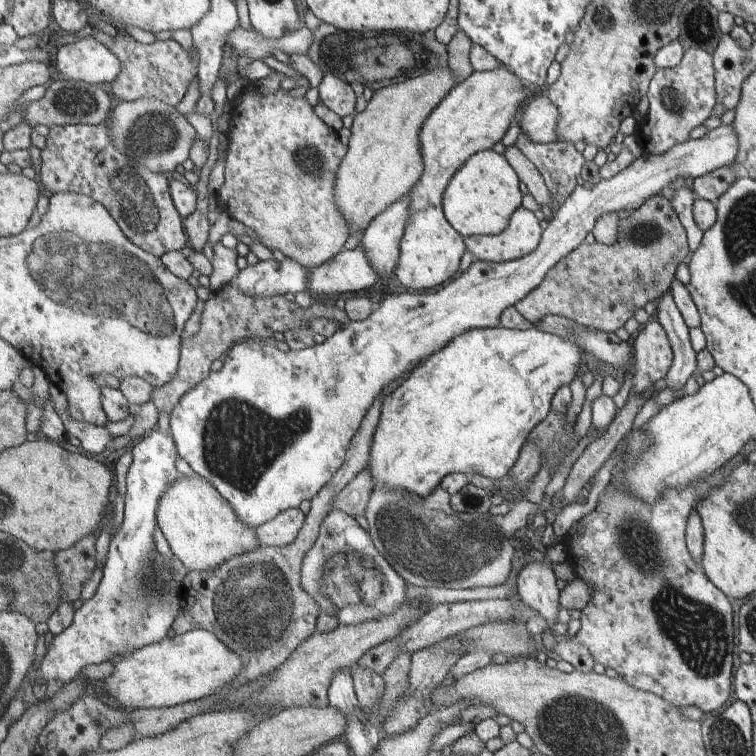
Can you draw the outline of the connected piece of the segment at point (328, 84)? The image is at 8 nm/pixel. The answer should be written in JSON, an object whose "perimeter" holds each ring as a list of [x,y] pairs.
{"perimeter":[[[328,73],[322,84],[321,99],[340,116],[356,117],[358,110],[358,96],[352,84],[342,80],[341,75]]]}

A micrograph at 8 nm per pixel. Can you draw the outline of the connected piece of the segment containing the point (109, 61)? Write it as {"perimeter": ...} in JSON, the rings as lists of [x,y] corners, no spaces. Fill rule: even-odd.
{"perimeter":[[[88,31],[82,35],[82,40],[64,45],[58,51],[55,51],[54,66],[57,70],[66,74],[68,80],[101,85],[107,85],[118,80],[123,71],[123,61],[120,60],[120,57],[108,45],[102,44]]]}

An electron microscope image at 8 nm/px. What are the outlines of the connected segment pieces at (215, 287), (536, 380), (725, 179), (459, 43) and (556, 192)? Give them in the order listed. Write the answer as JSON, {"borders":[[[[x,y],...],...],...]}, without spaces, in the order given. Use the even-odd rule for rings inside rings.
{"borders":[[[[216,242],[213,246],[212,266],[214,274],[210,277],[212,292],[220,292],[228,286],[240,273],[238,257],[241,256],[239,249],[230,249],[224,246],[222,242]]],[[[510,307],[503,314],[503,324],[500,327],[489,329],[476,329],[468,331],[463,335],[457,336],[443,351],[432,355],[420,366],[410,372],[410,375],[402,384],[391,392],[384,403],[382,418],[379,424],[379,430],[375,436],[375,447],[371,454],[370,468],[377,482],[376,489],[408,489],[413,493],[423,497],[429,497],[437,488],[443,486],[444,479],[454,473],[464,473],[473,476],[480,473],[485,477],[500,480],[506,475],[510,475],[513,468],[520,463],[521,452],[525,444],[530,439],[531,434],[539,424],[542,424],[548,416],[553,414],[553,400],[559,394],[560,390],[569,384],[572,384],[582,368],[585,348],[575,340],[566,337],[543,332],[534,327],[534,323],[524,316],[518,307]]],[[[733,166],[720,167],[704,176],[696,177],[691,188],[696,198],[716,204],[718,197],[724,194],[735,180],[736,172]]],[[[460,27],[456,38],[449,44],[451,69],[458,84],[466,82],[475,73],[473,62],[470,60],[474,43],[470,35]]],[[[521,132],[518,144],[539,166],[551,188],[556,206],[563,206],[579,187],[580,176],[584,177],[584,167],[588,156],[576,148],[576,144],[564,141],[536,143]]]]}

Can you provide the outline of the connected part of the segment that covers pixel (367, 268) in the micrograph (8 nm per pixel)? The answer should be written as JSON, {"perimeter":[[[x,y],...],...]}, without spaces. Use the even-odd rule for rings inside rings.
{"perimeter":[[[364,245],[343,250],[338,256],[311,269],[309,290],[312,294],[352,294],[372,288],[379,281]]]}

